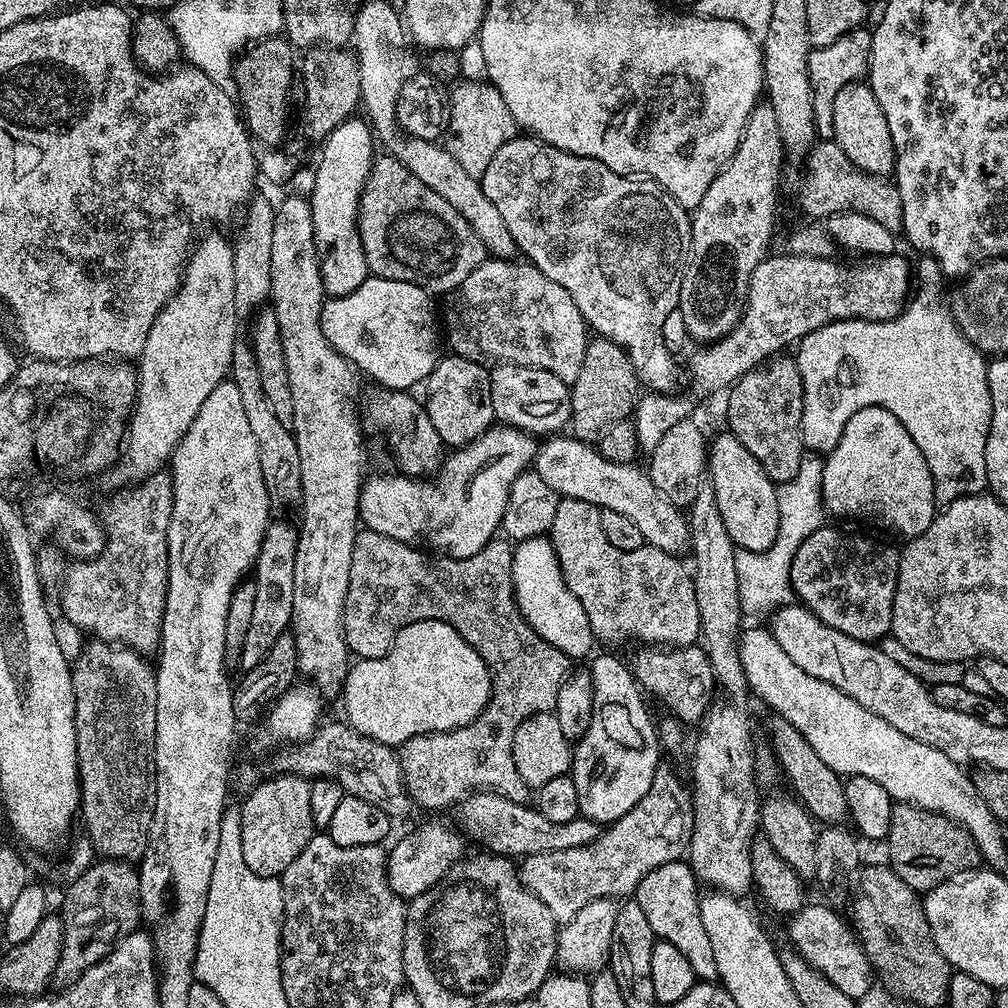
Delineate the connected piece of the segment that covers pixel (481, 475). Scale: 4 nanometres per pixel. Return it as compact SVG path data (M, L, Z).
M493 426L444 460L436 485L425 479L418 484L400 484L396 492L404 498L396 500L396 506L364 506L361 523L369 531L411 544L422 543L456 559L473 557L497 535L513 484L535 461L537 451L537 437L520 428Z

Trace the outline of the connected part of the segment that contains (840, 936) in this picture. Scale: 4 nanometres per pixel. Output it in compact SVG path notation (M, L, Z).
M808 902L800 911L791 913L787 943L795 948L802 958L806 958L810 966L814 966L826 978L830 978L830 982L834 982L834 986L838 986L842 994L861 998L860 996L866 995L872 988L872 963L868 960L864 945L860 943L849 921L845 917L843 920L836 913L839 911L835 907L824 904Z

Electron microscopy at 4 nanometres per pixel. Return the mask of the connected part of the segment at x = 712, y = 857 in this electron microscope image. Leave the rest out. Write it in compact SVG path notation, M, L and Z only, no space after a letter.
M710 486L702 487L698 490L698 498L694 498L694 502L689 504L686 509L688 517L688 530L690 533L690 553L696 559L696 572L694 568L694 583L696 585L696 597L698 598L698 614L700 615L700 634L702 637L702 647L708 653L710 658L710 666L712 667L712 674L715 683L733 700L736 704L720 704L720 702L713 703L709 708L707 714L704 716L702 723L699 725L700 737L696 740L696 753L692 756L692 780L690 776L690 787L692 789L692 805L694 806L694 830L692 831L692 842L688 846L686 853L687 859L690 861L693 872L696 873L697 881L704 880L709 885L709 889L726 892L729 896L737 898L744 898L744 895L749 891L753 891L754 885L752 883L752 871L750 870L750 850L752 842L758 832L758 825L760 823L760 805L762 803L761 797L756 797L756 756L752 753L752 724L748 721L748 712L740 703L744 699L749 699L750 689L746 682L746 674L742 670L742 658L740 657L739 639L742 631L742 623L740 624L740 616L742 617L742 609L740 606L740 595L738 594L738 586L740 579L738 578L738 566L736 565L737 546L730 538L730 534L726 530L726 522L722 522L722 514L718 511L718 502L714 498L714 490Z

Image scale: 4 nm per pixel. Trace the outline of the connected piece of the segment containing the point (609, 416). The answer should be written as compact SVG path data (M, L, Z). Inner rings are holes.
M605 336L587 341L585 361L575 381L570 384L572 393L571 435L585 442L599 441L604 431L635 413L638 393L642 385L623 346Z

